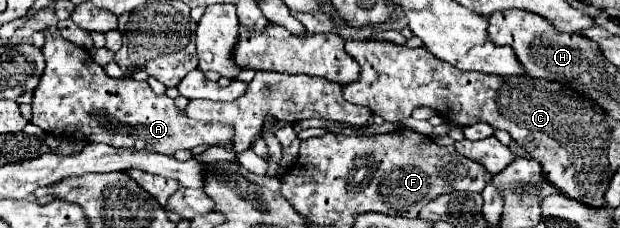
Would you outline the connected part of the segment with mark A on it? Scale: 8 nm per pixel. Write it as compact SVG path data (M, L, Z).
M49 37L43 45L45 55L45 71L43 79L39 79L39 87L35 89L33 97L33 117L31 123L41 127L49 135L57 137L77 137L85 139L89 143L107 143L111 147L131 147L131 151L151 151L151 153L163 153L173 155L177 149L193 149L197 145L217 145L223 141L231 141L233 127L225 123L197 123L191 121L185 113L175 109L173 99L167 95L157 97L147 81L135 81L135 79L113 79L109 77L101 65L97 65L91 57L91 53L83 47L73 45L71 41L63 37Z

